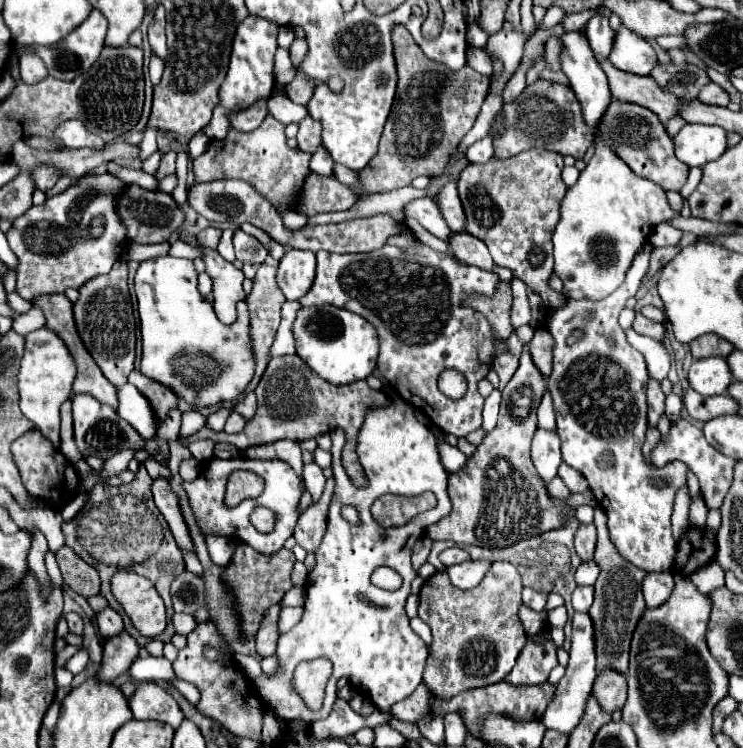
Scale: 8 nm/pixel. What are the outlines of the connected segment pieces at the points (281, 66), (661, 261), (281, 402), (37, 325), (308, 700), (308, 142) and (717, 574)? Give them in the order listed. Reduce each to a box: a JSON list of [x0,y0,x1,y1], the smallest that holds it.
[[275,47,297,85],[647,245,681,279],[177,355,391,485],[13,309,45,337],[293,659,331,711],[297,117,321,153],[691,561,725,593]]

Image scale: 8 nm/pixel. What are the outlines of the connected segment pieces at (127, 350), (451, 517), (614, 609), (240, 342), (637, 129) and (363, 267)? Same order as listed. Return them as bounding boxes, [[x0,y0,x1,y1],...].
[[73,259,135,387],[427,345,561,547],[589,507,645,673],[135,259,253,407],[599,103,689,191],[299,245,499,437]]

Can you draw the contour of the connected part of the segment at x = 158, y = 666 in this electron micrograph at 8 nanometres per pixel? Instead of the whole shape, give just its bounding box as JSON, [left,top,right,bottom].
[127,657,177,683]

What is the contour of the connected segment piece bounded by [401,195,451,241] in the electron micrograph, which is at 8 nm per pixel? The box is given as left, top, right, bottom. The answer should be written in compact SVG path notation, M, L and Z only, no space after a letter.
M427 195L427 197L421 197L421 199L413 199L413 201L405 203L401 211L403 211L403 217L405 217L405 219L415 219L415 221L419 221L419 223L421 223L429 233L433 233L435 237L439 237L439 239L443 239L443 241L449 239L451 229L447 227L445 219L441 217L441 213L439 213L439 209L437 209L433 197Z

